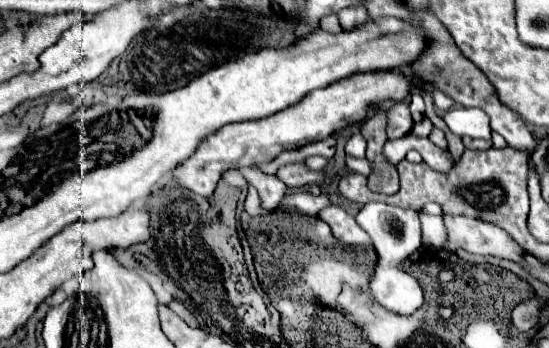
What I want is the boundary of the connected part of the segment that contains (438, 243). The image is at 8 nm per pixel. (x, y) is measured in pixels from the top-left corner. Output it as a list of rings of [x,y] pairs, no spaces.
[[[420,215],[422,221],[422,243],[432,247],[444,247],[446,245],[446,229],[442,217],[434,215]]]

